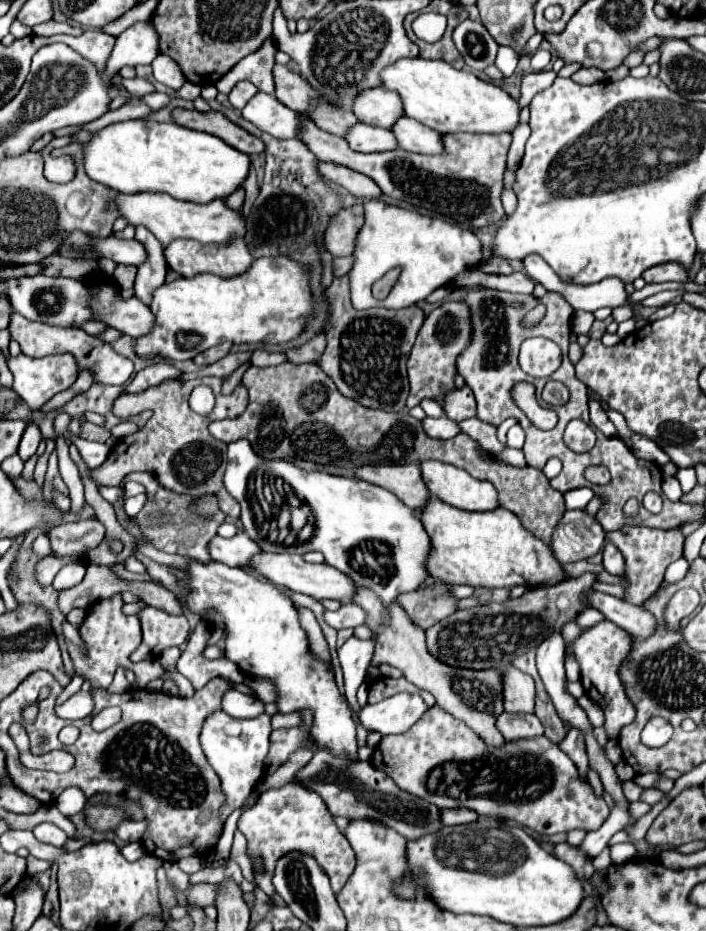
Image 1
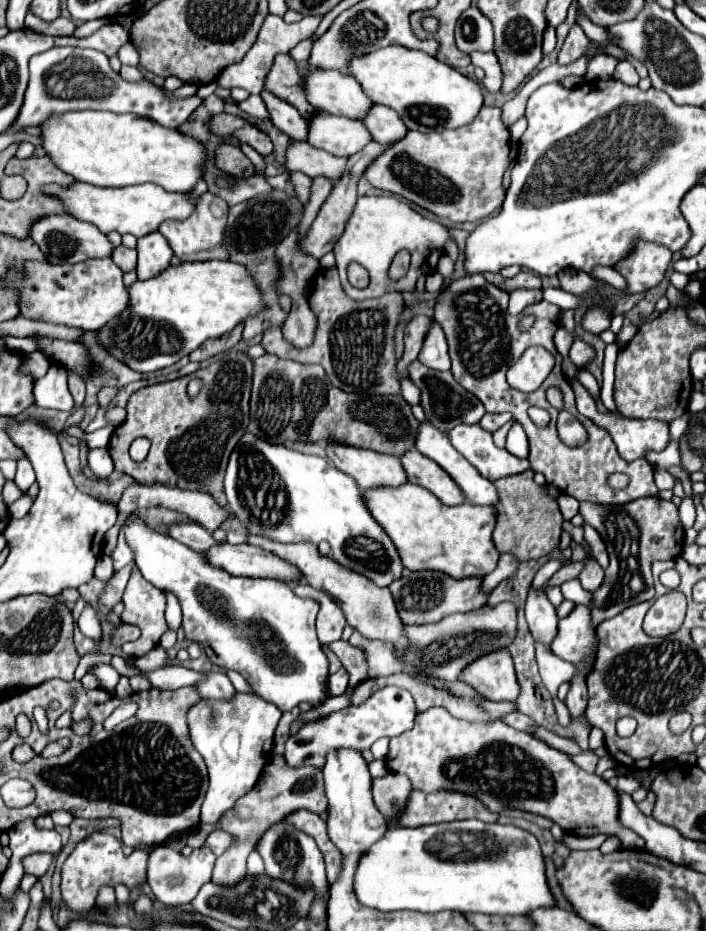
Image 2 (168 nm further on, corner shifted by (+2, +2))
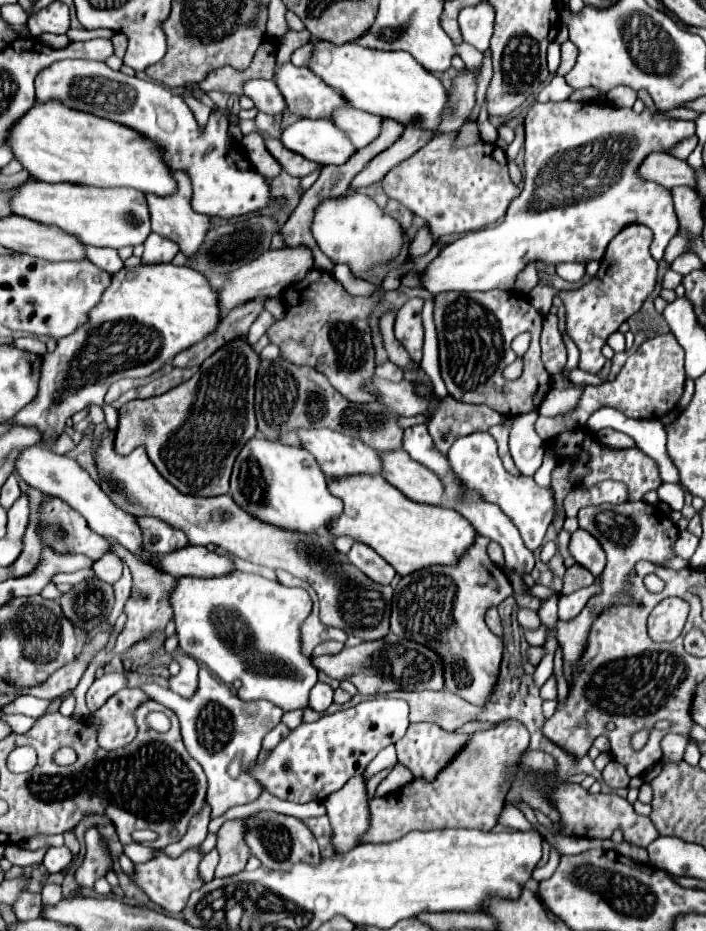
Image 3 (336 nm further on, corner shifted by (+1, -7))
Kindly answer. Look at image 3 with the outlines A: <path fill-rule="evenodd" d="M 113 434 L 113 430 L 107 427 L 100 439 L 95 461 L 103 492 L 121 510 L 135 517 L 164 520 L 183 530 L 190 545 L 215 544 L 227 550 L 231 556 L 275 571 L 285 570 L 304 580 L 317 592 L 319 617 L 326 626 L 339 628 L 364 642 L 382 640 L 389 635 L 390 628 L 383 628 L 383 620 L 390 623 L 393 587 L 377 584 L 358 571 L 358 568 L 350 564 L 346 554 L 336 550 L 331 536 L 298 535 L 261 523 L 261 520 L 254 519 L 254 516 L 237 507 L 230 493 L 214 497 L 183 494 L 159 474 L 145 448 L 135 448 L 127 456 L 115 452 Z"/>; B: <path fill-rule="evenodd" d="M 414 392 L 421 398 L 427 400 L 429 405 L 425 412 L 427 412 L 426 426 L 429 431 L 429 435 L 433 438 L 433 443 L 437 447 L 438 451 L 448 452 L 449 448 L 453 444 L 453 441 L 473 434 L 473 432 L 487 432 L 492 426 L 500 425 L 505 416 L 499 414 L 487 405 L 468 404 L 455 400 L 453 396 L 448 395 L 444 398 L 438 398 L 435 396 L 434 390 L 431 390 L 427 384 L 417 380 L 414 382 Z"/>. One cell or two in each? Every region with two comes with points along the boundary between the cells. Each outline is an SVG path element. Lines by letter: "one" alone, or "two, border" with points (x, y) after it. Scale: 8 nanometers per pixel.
A: one
B: one

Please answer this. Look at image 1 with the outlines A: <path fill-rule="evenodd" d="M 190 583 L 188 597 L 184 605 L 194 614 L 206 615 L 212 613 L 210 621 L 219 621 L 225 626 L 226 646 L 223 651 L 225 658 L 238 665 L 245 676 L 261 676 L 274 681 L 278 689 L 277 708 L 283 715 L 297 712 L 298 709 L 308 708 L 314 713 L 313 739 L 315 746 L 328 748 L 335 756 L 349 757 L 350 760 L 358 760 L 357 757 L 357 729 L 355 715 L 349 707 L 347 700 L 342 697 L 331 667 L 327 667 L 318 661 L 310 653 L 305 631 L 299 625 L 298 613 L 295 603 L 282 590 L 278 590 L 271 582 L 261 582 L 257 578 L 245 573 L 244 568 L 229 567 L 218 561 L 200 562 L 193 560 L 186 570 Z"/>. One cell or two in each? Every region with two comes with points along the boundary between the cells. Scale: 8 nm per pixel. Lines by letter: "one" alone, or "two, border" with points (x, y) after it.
A: one

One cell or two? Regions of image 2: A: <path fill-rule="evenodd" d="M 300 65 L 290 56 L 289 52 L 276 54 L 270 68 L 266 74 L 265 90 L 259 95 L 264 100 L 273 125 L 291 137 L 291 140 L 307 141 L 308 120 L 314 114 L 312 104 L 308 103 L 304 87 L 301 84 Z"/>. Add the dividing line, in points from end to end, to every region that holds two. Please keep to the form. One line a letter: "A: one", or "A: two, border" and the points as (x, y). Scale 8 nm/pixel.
A: two, border (265, 90), (269, 90), (289, 102), (308, 119)

